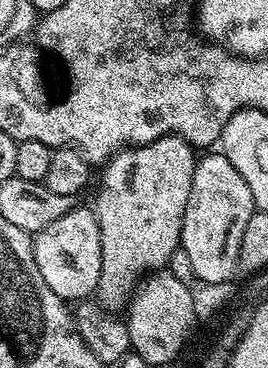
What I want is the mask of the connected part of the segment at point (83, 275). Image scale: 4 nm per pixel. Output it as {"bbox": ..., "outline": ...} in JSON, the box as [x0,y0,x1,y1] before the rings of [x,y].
{"bbox":[33,208,102,300],"outline":[[[73,208],[70,212],[66,212],[66,216],[58,216],[58,220],[54,220],[52,224],[46,224],[46,228],[42,228],[34,235],[33,246],[38,272],[42,272],[42,280],[46,280],[46,284],[50,284],[51,290],[60,298],[84,300],[95,295],[96,285],[102,276],[102,240],[100,224],[91,209]]]}

